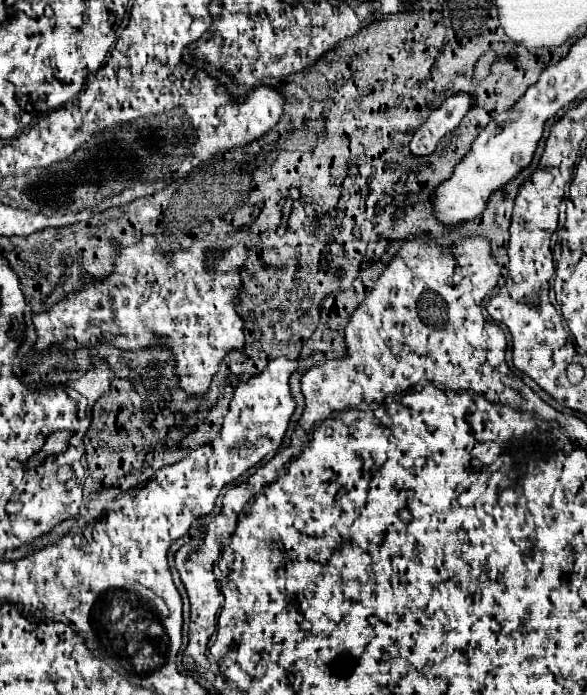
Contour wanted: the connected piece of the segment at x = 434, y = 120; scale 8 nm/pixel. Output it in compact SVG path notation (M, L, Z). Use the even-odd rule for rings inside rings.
M454 93L446 97L446 101L440 107L430 111L426 123L416 129L412 141L420 141L420 145L414 145L410 141L412 153L430 155L436 149L438 141L460 125L460 121L470 111L470 107L472 107L472 97L466 93Z

